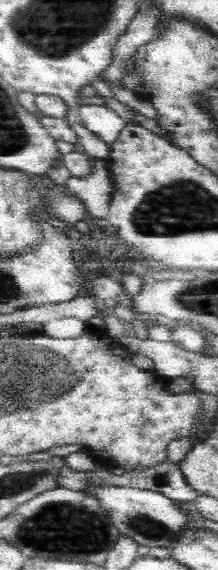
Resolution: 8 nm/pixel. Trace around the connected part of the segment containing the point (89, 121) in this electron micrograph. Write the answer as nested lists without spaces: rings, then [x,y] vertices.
[[[82,105],[79,109],[83,129],[106,144],[116,142],[127,124],[118,113],[104,105]]]

